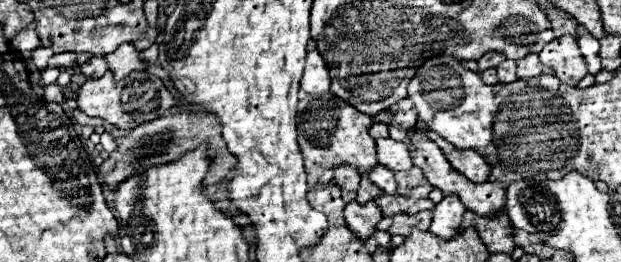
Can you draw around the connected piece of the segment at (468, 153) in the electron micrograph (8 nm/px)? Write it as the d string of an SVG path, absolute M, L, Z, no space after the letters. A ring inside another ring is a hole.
M426 131L426 135L428 135L428 139L432 139L442 149L442 153L450 161L450 165L456 171L460 171L462 175L466 175L470 181L484 183L488 179L490 165L486 163L486 159L480 153L476 153L472 149L462 149L460 151L460 149L452 147L448 141L440 139L440 135L436 135L434 131Z

